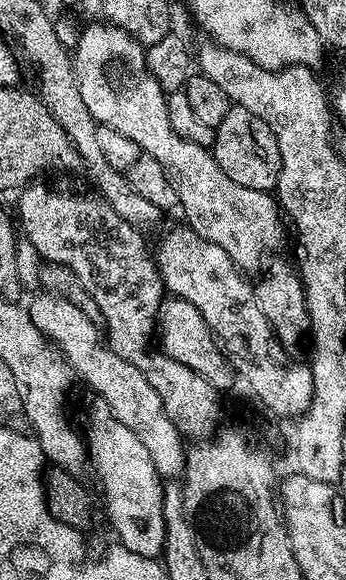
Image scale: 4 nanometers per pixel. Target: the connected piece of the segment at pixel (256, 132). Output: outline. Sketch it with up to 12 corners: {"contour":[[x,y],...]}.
{"contour":[[231,105],[214,131],[216,164],[244,188],[273,191],[280,148],[260,116]]}

